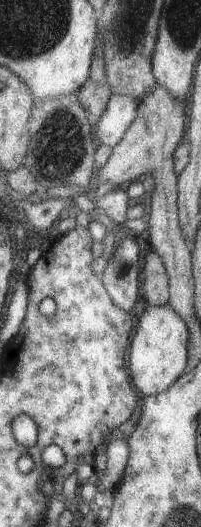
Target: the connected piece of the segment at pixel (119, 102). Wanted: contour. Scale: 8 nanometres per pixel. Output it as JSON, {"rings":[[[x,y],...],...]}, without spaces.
{"rings":[[[112,95],[101,119],[92,129],[100,145],[113,147],[123,139],[131,123],[137,118],[139,102],[131,95]]]}

